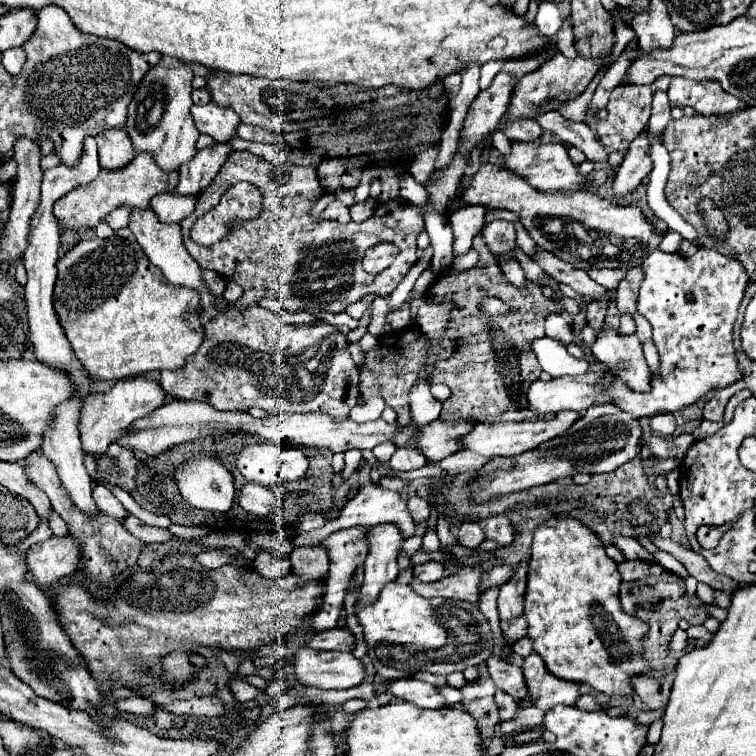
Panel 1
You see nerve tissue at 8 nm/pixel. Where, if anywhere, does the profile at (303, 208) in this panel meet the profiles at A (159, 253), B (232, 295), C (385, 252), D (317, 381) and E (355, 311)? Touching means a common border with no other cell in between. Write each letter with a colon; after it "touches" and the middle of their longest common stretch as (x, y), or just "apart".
A: touches (186, 247)
B: touches (239, 285)
C: touches (387, 266)
D: touches (243, 309)
E: touches (360, 299)

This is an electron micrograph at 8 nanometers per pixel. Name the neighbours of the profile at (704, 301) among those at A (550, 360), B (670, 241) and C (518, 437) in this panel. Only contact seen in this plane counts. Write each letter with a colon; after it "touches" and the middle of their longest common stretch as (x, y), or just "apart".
A: touches (572, 376)
B: touches (666, 252)
C: touches (569, 409)

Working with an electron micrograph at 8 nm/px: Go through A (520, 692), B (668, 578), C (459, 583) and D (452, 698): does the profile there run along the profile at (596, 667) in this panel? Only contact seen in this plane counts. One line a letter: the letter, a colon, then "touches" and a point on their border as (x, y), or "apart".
A: apart
B: touches (632, 615)
C: apart
D: apart

